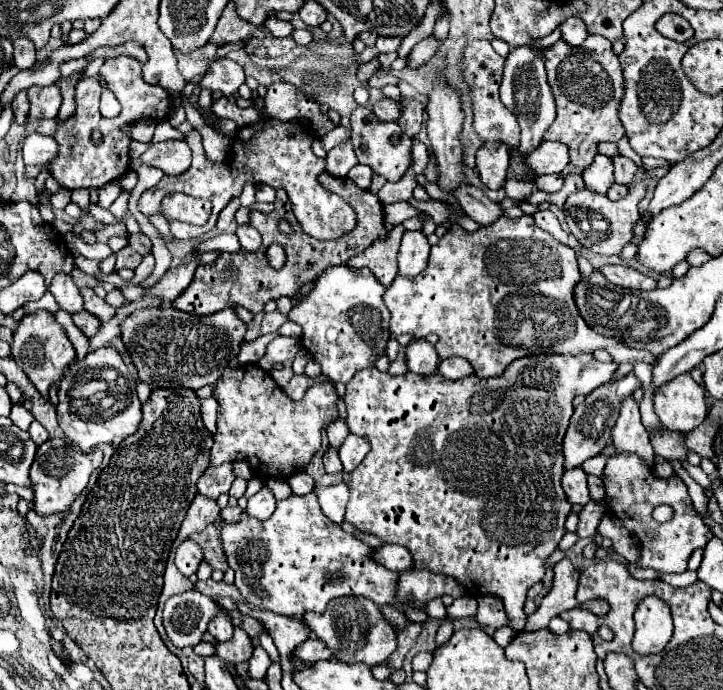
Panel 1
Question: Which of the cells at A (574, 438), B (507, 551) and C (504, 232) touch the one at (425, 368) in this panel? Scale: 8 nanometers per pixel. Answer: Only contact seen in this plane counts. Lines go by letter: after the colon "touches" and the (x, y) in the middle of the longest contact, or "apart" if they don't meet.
A: apart
B: touches (421, 374)
C: touches (437, 353)

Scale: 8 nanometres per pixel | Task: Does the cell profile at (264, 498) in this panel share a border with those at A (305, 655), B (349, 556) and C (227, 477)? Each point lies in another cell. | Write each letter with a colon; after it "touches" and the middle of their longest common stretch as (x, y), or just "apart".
A: apart
B: touches (257, 518)
C: apart

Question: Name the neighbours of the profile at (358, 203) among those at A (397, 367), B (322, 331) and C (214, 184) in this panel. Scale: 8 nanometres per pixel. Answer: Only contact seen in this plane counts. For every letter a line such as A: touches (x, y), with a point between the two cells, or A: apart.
A: apart
B: touches (327, 268)
C: touches (305, 230)

